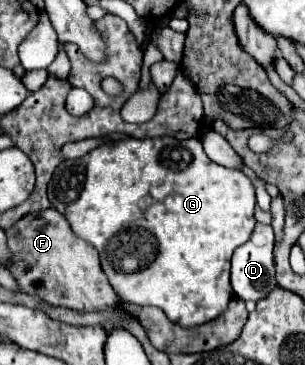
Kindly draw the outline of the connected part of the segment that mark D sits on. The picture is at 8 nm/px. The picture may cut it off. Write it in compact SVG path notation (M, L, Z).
M256 224L252 238L234 250L232 288L244 302L258 302L278 286L274 280L274 232L270 226Z

